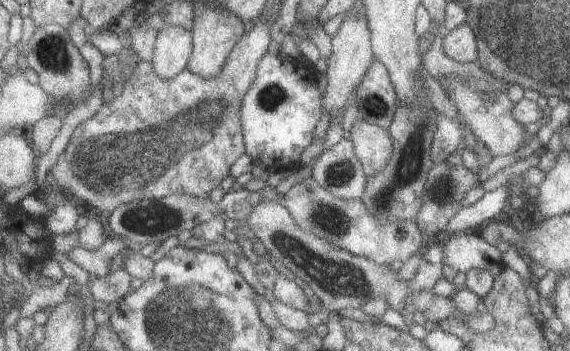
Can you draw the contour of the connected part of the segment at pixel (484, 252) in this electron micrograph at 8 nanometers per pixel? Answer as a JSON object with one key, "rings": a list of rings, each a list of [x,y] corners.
{"rings":[[[478,230],[472,234],[442,233],[435,239],[439,240],[439,246],[443,250],[443,264],[458,272],[485,269],[496,277],[506,268],[501,260],[502,252],[497,245],[489,244],[478,234]]]}

